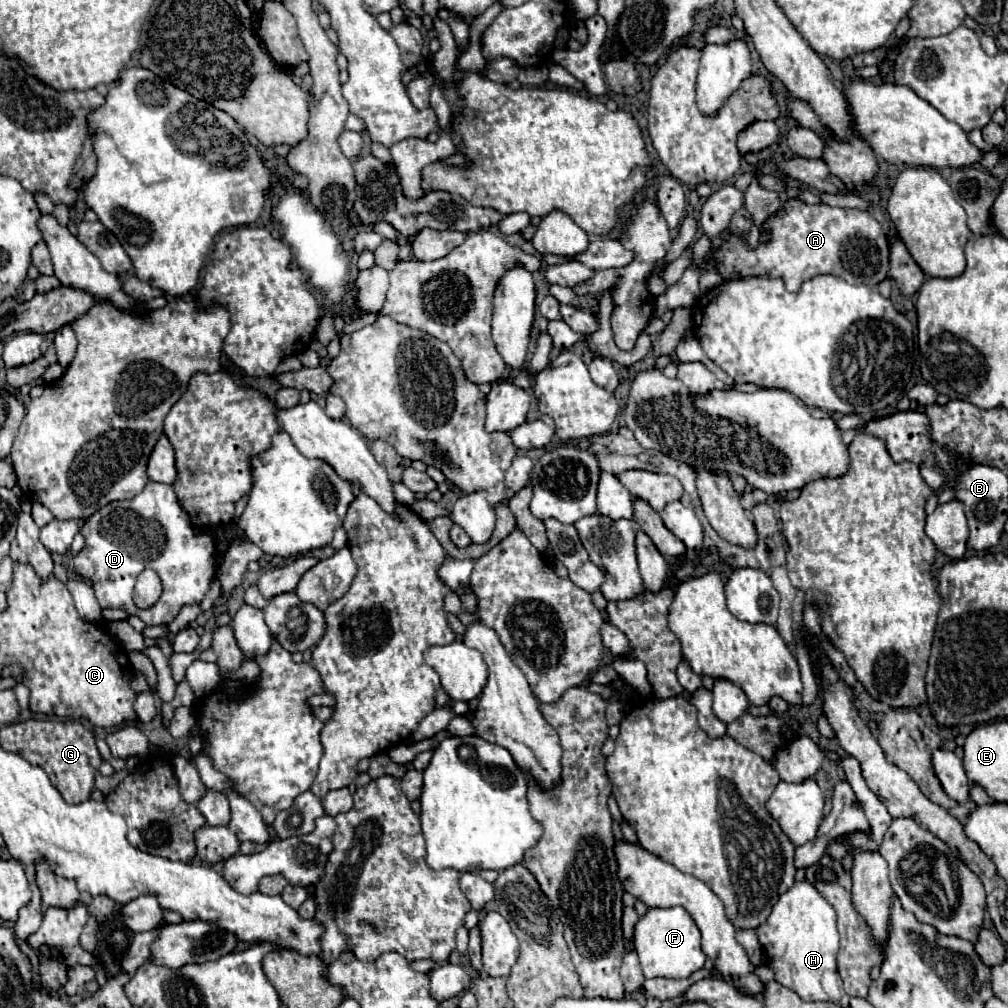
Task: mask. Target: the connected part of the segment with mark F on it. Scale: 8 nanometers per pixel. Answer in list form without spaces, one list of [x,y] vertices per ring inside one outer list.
[[[649,908],[645,916],[639,918],[635,924],[635,936],[633,936],[635,952],[639,954],[639,962],[643,968],[645,978],[689,978],[693,972],[701,970],[705,964],[705,954],[701,950],[701,932],[693,918],[683,908]]]

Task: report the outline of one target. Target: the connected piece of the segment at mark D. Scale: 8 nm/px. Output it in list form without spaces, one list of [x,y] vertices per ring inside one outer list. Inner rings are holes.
[[[149,482],[143,492],[139,492],[131,500],[119,500],[103,506],[97,510],[91,518],[85,520],[81,534],[85,536],[85,546],[83,550],[73,558],[73,566],[79,576],[89,578],[93,582],[95,596],[101,604],[101,608],[125,608],[129,614],[139,616],[147,626],[159,626],[159,624],[171,624],[179,610],[185,604],[199,604],[209,590],[209,582],[215,578],[215,544],[209,534],[195,534],[189,522],[187,512],[179,506],[179,500],[173,492],[173,486],[169,484],[157,484]],[[153,568],[159,578],[163,580],[163,594],[155,606],[149,610],[141,610],[133,604],[133,586],[135,578],[145,570]]]

